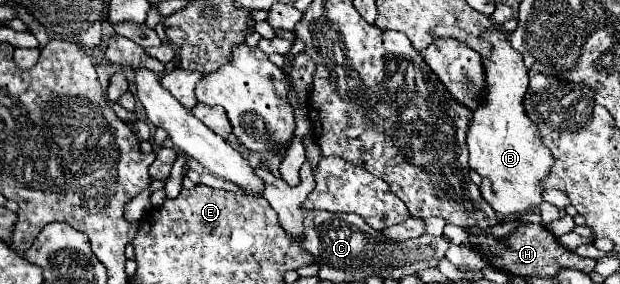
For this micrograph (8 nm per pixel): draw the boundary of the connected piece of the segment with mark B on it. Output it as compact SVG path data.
M490 30L484 34L484 38L494 44L492 56L484 60L486 68L486 102L474 110L472 122L468 128L466 144L470 152L470 168L474 168L482 176L480 192L484 200L494 208L500 216L516 216L530 208L536 208L542 204L542 178L546 178L554 166L552 152L538 140L538 128L536 124L526 116L526 110L522 106L526 88L528 88L528 70L522 64L522 56L510 46L510 42L504 40L504 36L496 30Z

